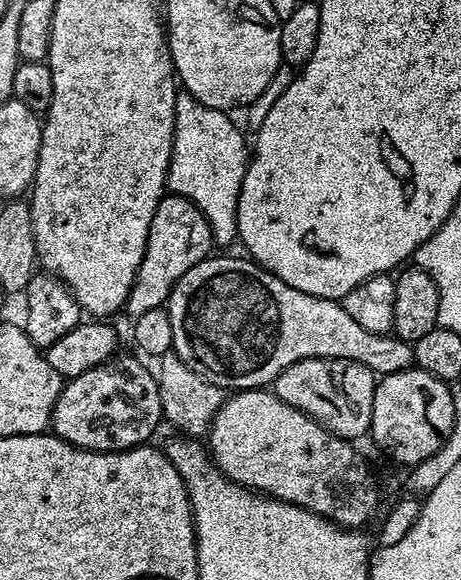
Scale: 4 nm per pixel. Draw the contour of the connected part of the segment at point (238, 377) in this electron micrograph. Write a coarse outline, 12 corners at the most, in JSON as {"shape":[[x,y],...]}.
{"shape":[[248,257],[174,284],[172,353],[226,392],[308,358],[377,376],[414,343]]}

